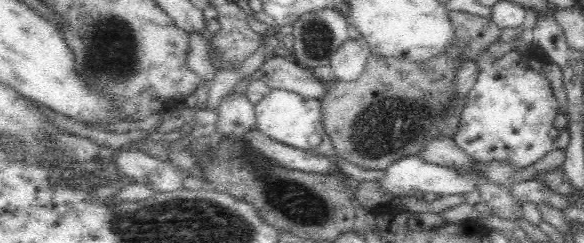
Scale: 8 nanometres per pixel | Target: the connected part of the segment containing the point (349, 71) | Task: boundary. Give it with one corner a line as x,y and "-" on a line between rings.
350,36
331,57
330,67
336,80
355,81
365,70
370,54
372,52
365,39

